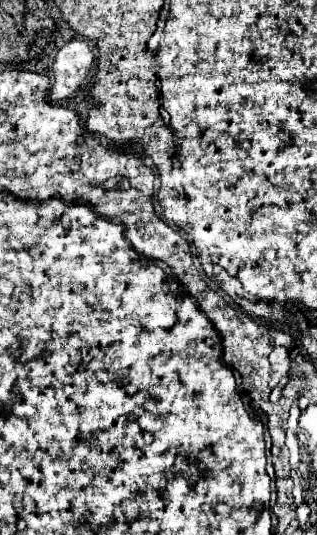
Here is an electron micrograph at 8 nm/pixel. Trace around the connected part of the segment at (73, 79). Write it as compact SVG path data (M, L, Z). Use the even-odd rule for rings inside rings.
M70 40L64 44L52 64L54 84L50 88L50 100L70 98L84 82L92 68L94 52L86 40Z

